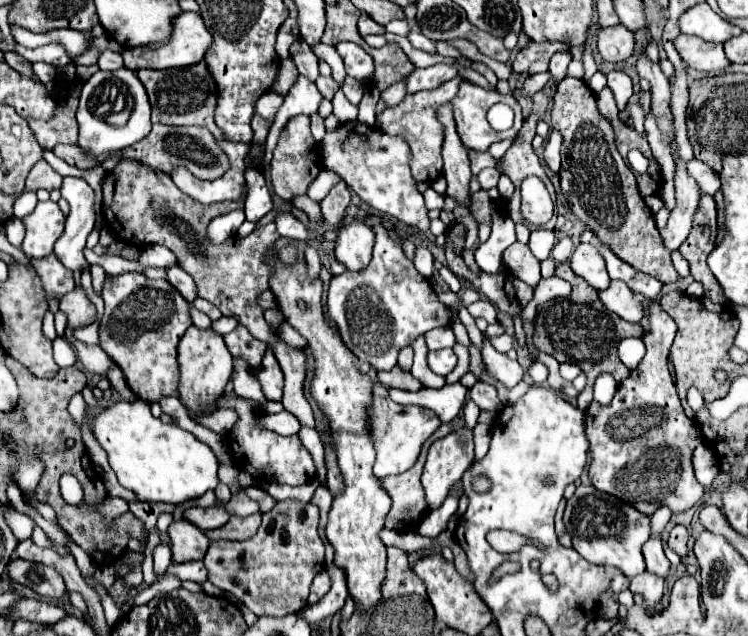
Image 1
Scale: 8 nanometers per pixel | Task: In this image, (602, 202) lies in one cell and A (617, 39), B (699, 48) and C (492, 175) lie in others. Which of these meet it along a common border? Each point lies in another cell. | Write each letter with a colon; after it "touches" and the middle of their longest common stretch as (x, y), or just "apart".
A: apart
B: apart
C: apart

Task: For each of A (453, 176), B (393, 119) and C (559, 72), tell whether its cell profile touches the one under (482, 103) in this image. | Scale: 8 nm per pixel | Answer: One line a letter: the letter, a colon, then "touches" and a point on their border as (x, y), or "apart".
A: touches (455, 127)
B: touches (458, 90)
C: apart

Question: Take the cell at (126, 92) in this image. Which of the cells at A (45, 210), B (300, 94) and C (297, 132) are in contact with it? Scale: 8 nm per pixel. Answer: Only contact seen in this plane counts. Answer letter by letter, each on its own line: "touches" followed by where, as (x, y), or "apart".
A: apart
B: apart
C: apart

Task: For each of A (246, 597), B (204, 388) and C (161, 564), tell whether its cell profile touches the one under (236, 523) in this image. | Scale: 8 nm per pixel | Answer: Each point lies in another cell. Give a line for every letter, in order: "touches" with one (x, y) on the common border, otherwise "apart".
A: touches (241, 540)
B: apart
C: apart

